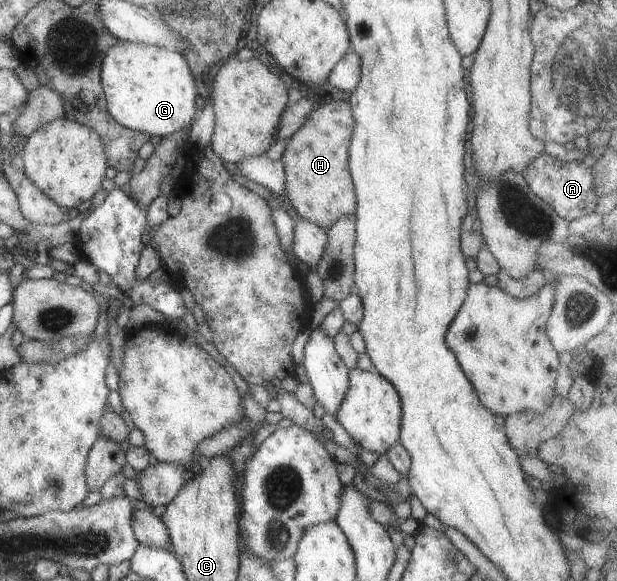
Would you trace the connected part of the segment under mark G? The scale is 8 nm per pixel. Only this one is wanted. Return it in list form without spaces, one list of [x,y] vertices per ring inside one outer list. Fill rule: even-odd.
[[[127,40],[109,48],[101,65],[101,87],[111,117],[123,127],[160,139],[193,125],[202,103],[195,78],[179,52]]]

